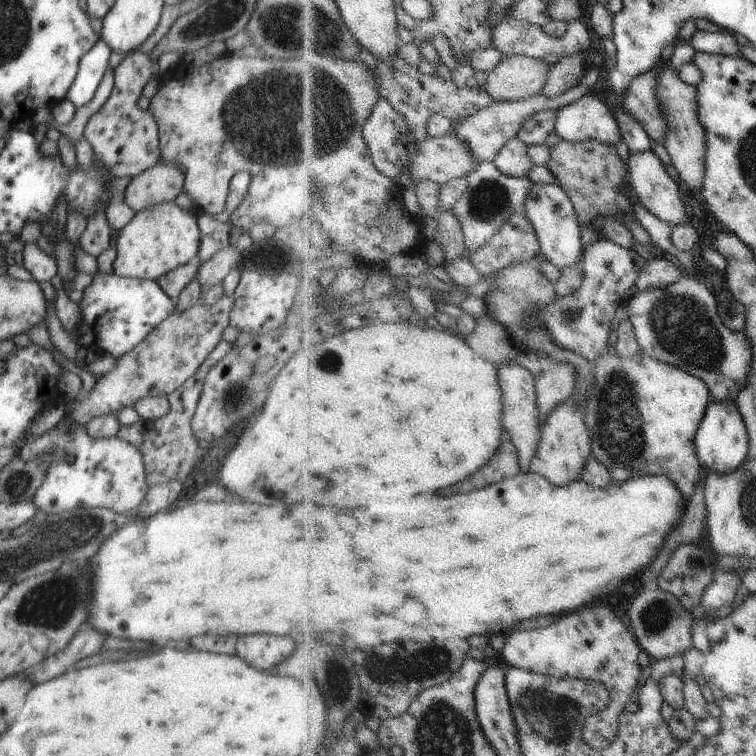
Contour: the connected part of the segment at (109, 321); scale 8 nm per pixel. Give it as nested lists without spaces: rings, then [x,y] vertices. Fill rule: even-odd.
[[[95,273],[92,284],[83,293],[79,305],[82,320],[76,343],[82,346],[95,341],[105,351],[105,355],[117,358],[122,358],[122,354],[128,354],[132,348],[141,344],[160,322],[172,314],[176,305],[156,281],[123,277],[116,273],[108,276]]]

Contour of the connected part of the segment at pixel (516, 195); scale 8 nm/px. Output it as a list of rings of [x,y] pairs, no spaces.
[[[486,161],[478,166],[469,176],[469,185],[464,196],[455,206],[458,218],[467,234],[467,248],[469,253],[484,248],[498,234],[498,230],[508,222],[516,212],[523,211],[533,180],[528,176],[510,176],[504,174],[495,161]]]

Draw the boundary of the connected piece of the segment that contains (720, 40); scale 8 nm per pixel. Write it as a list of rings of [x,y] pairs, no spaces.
[[[696,29],[694,36],[692,36],[688,43],[693,45],[696,52],[718,53],[728,56],[742,55],[740,42],[736,40],[736,36],[731,34],[730,31],[710,33]]]

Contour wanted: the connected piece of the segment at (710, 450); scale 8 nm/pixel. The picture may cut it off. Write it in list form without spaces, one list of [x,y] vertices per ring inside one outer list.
[[[712,400],[705,421],[698,431],[696,441],[698,454],[700,454],[700,460],[702,460],[702,466],[705,469],[705,476],[712,472],[728,476],[728,474],[734,474],[736,470],[740,470],[740,466],[746,462],[748,457],[749,444],[750,434],[746,430],[746,418],[740,410],[738,400],[736,402]]]

